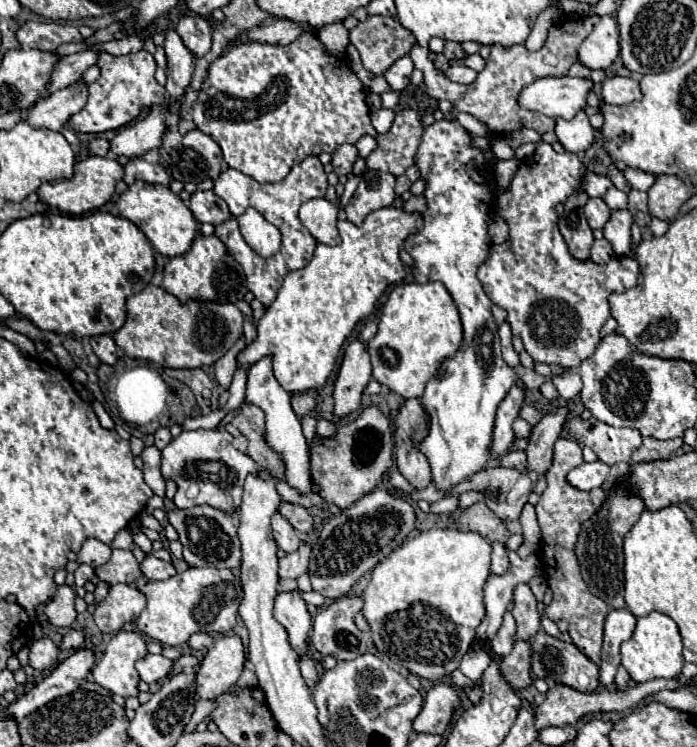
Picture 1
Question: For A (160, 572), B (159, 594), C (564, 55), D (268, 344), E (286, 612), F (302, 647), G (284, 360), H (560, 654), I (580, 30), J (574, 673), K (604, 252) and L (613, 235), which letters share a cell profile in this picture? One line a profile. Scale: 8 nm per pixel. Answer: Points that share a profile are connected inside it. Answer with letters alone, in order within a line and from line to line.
A
B
C I
D G
E F
H J
K
L

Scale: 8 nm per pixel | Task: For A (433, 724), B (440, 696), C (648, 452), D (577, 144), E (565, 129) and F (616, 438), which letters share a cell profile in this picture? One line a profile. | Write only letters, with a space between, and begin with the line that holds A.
A B
C
D E
F

